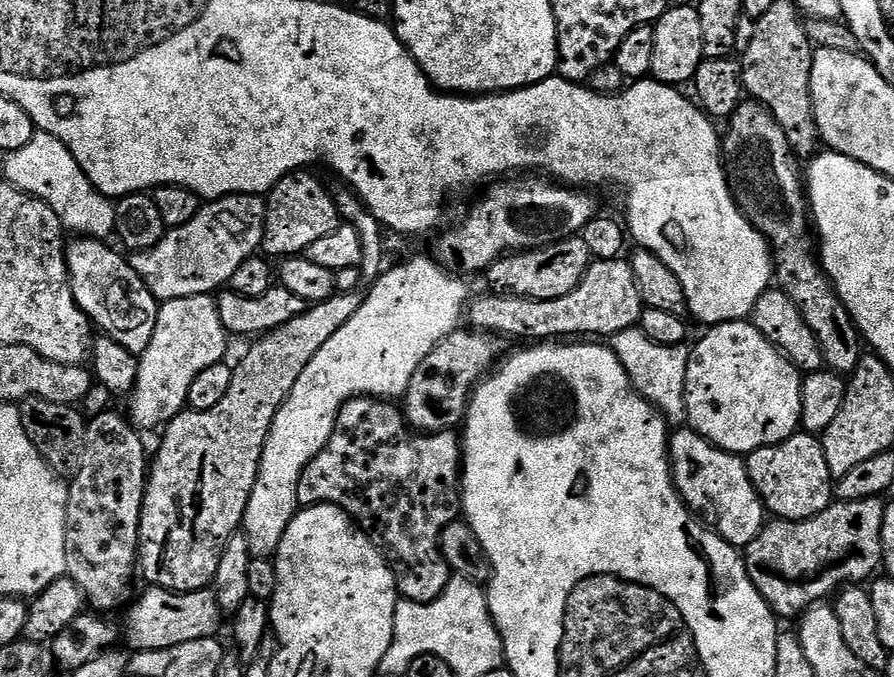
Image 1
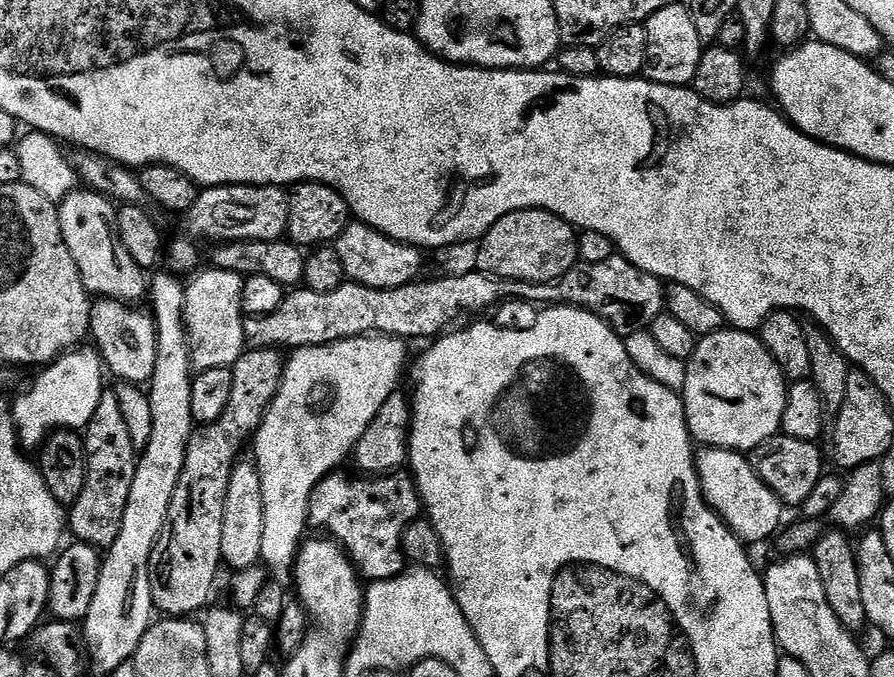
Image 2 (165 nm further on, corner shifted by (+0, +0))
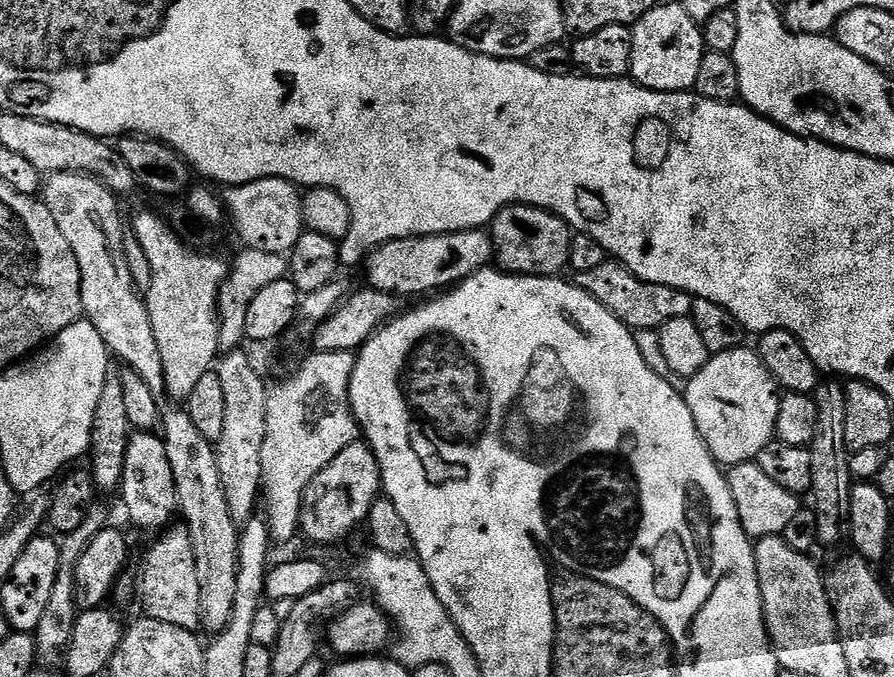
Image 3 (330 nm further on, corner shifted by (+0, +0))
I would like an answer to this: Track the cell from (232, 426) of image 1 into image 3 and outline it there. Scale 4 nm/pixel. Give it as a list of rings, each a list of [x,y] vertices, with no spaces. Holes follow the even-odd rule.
[[[172,526],[148,552],[144,560],[144,577],[138,580],[138,600],[144,603],[143,615],[150,620],[170,622],[187,632],[200,628],[202,590],[198,586],[198,566],[187,527]],[[140,584],[140,588],[139,588]]]

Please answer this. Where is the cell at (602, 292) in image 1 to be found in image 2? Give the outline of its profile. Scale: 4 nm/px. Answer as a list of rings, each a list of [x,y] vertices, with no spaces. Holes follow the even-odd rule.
[[[619,254],[606,258],[606,262],[576,263],[573,268],[566,270],[562,278],[549,284],[527,284],[521,280],[497,280],[485,272],[471,270],[461,276],[440,276],[437,280],[421,279],[415,284],[398,286],[394,290],[374,290],[370,286],[362,286],[345,282],[339,284],[330,294],[318,294],[314,290],[300,286],[285,295],[282,306],[274,310],[274,314],[265,316],[250,316],[244,321],[244,342],[249,349],[275,348],[277,350],[295,350],[297,348],[313,348],[319,344],[333,344],[335,340],[345,340],[355,336],[397,336],[405,342],[413,342],[419,336],[439,338],[469,322],[475,321],[487,308],[500,304],[504,299],[525,300],[528,304],[539,306],[567,306],[570,308],[585,308],[593,312],[599,320],[604,320],[622,338],[630,334],[647,332],[651,329],[654,318],[664,313],[665,281],[654,274],[642,271],[630,263],[625,256]]]

